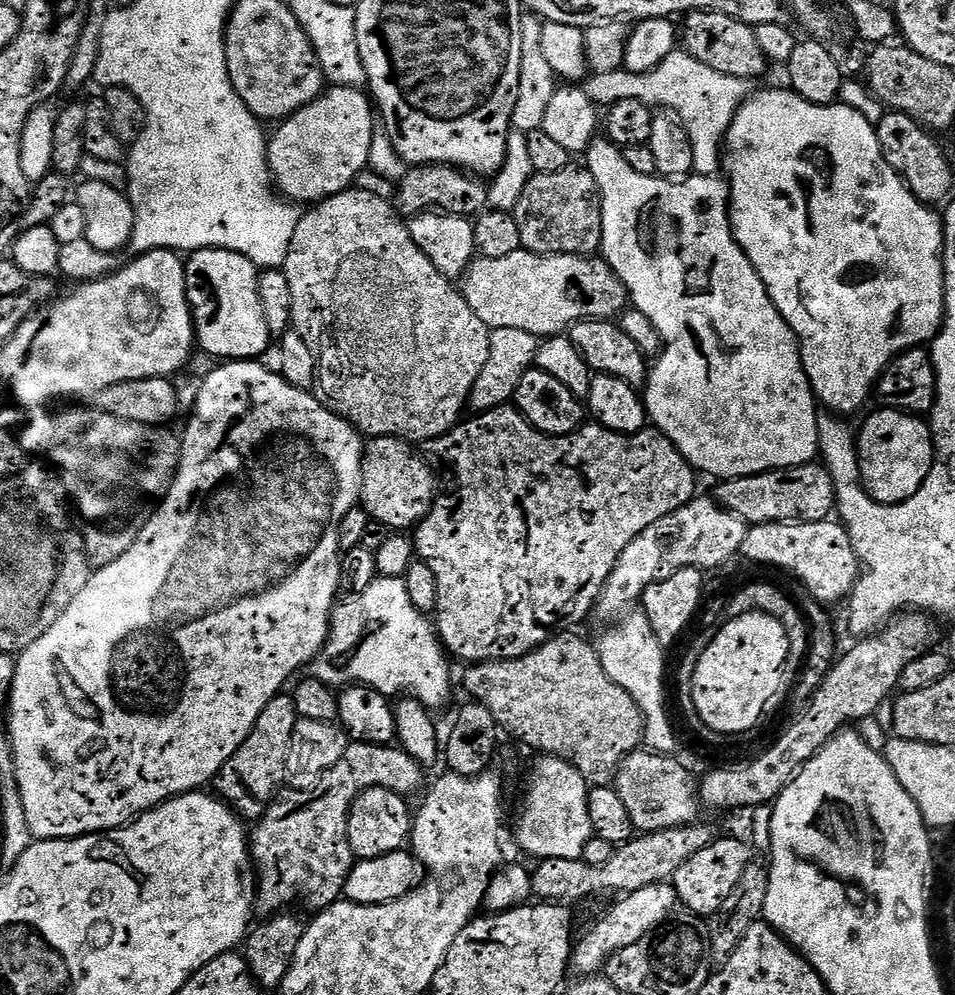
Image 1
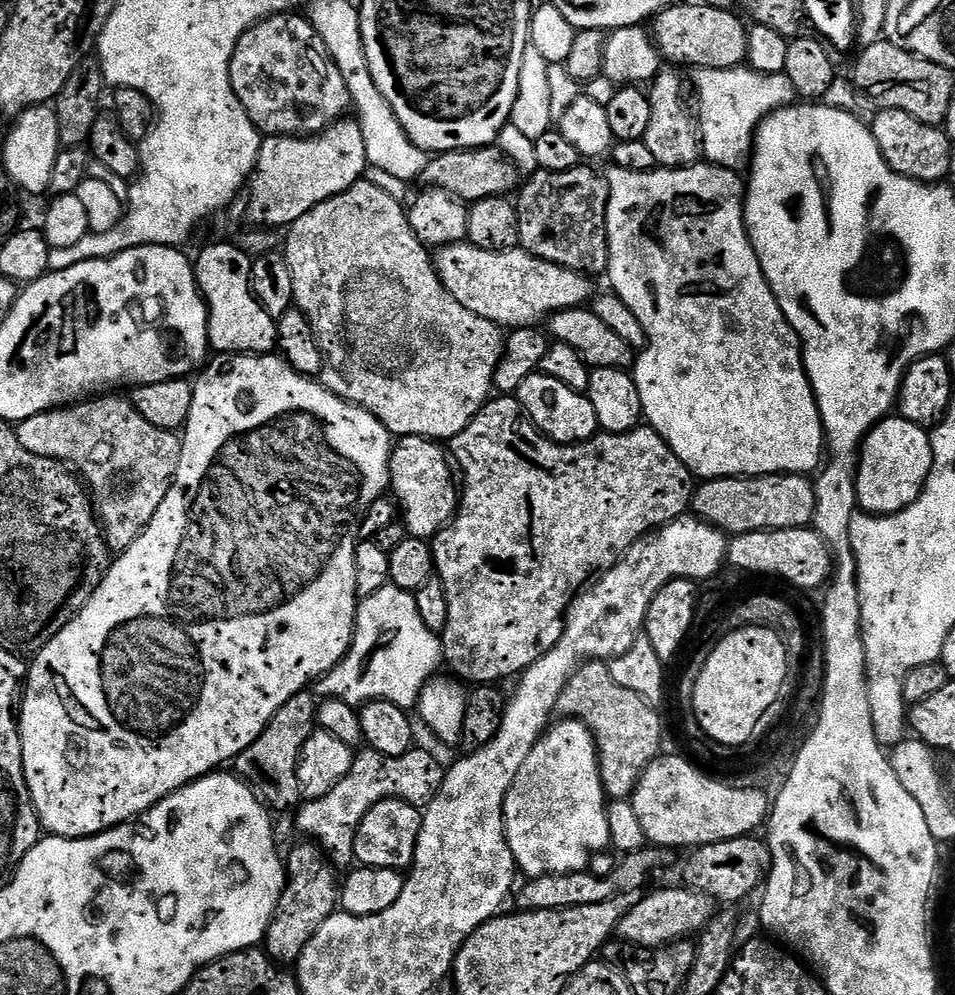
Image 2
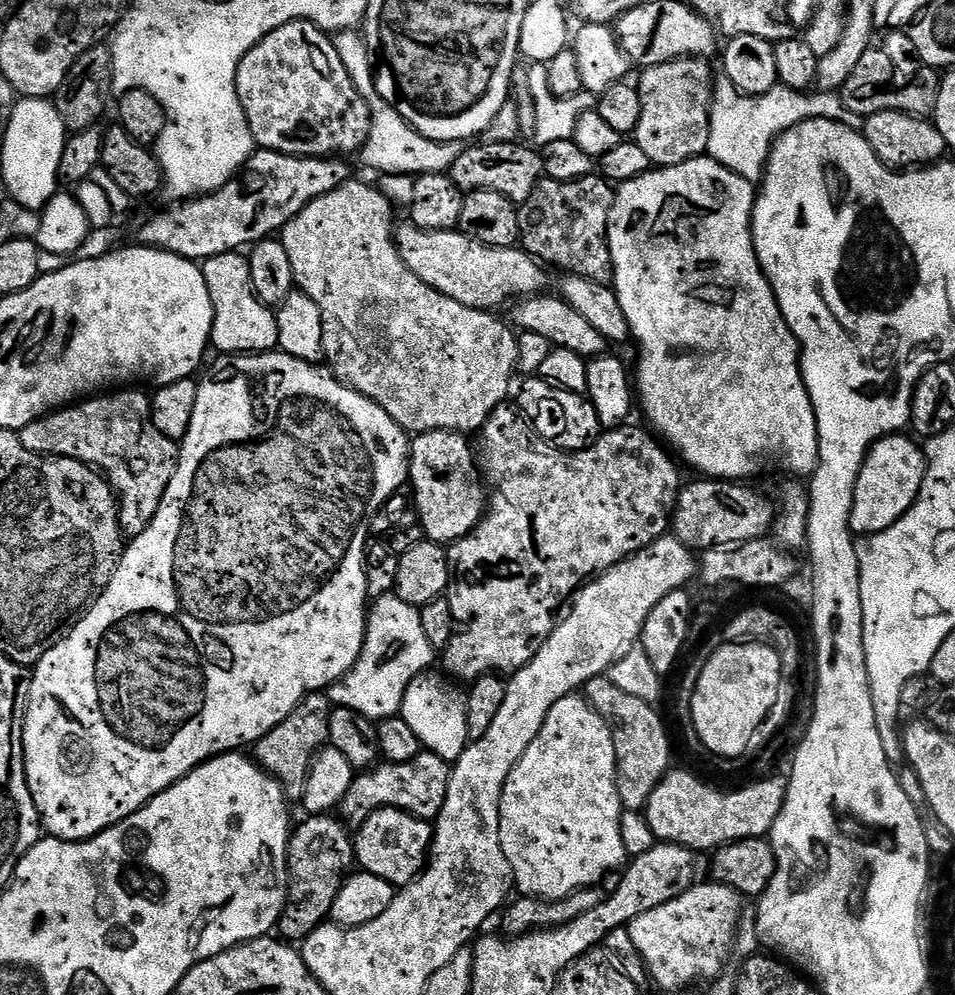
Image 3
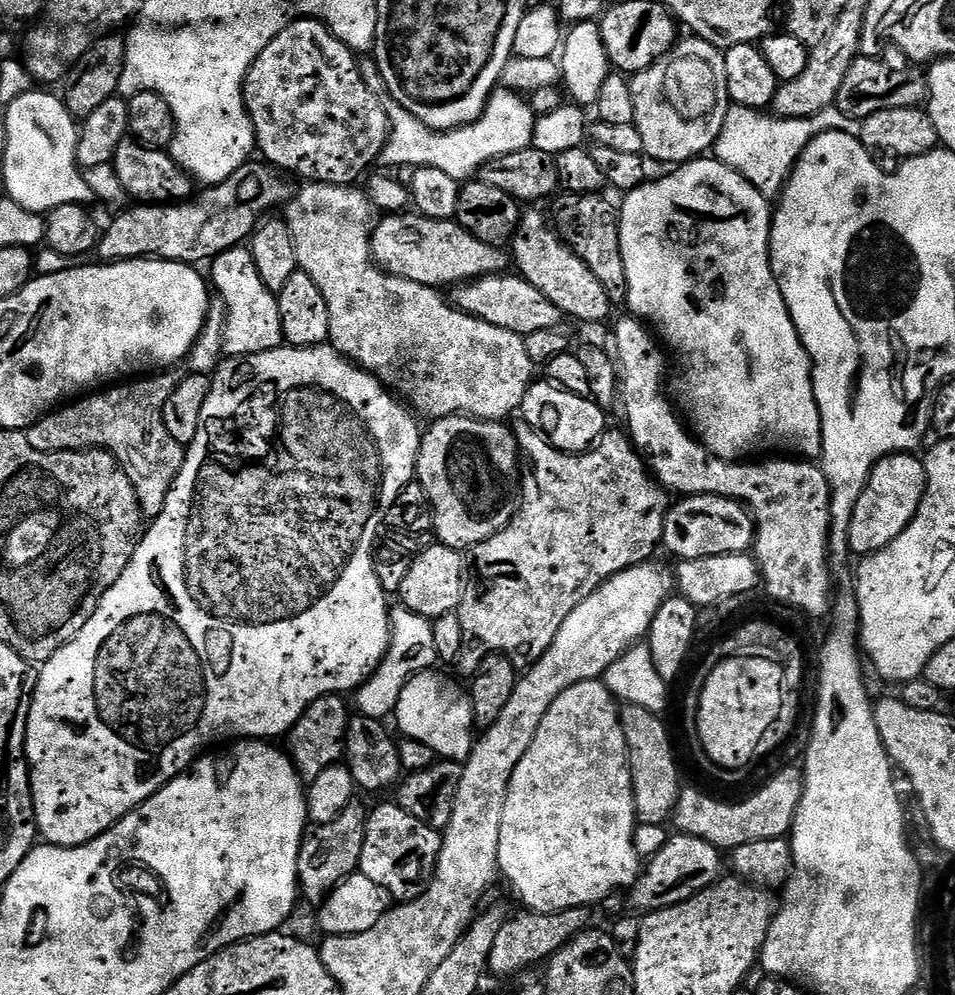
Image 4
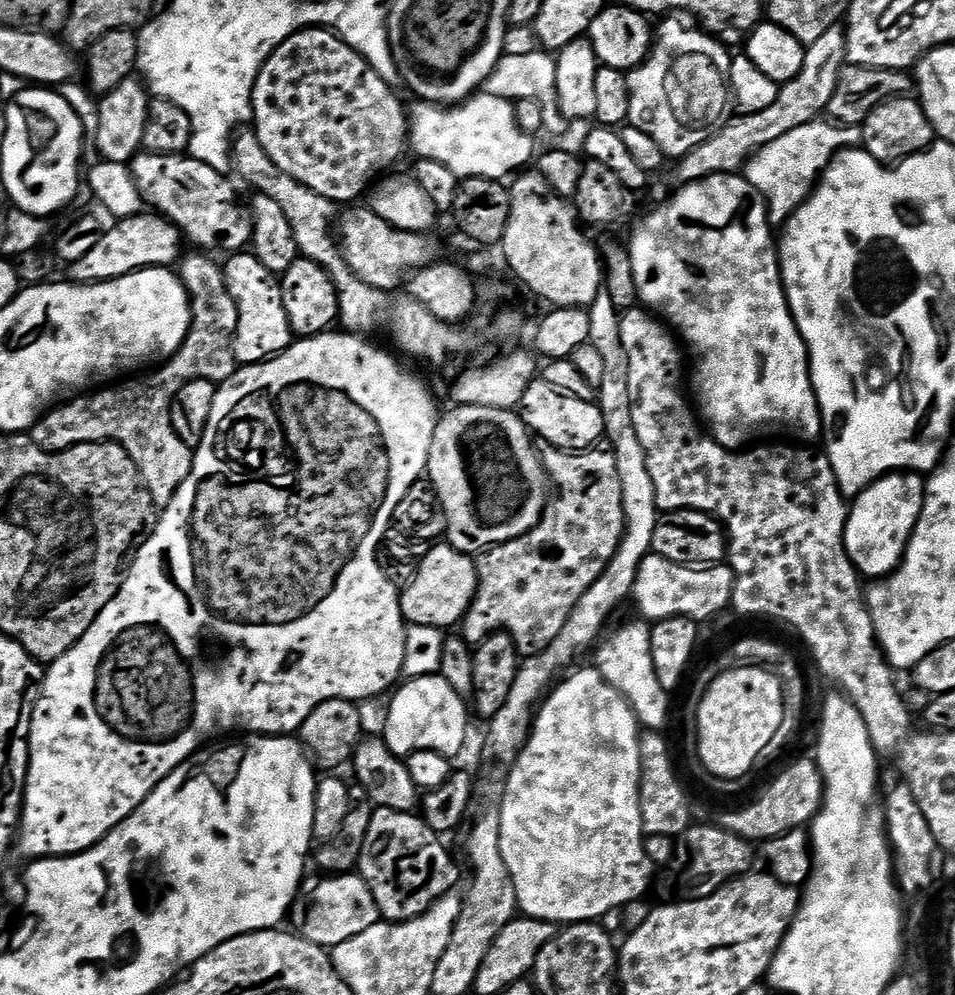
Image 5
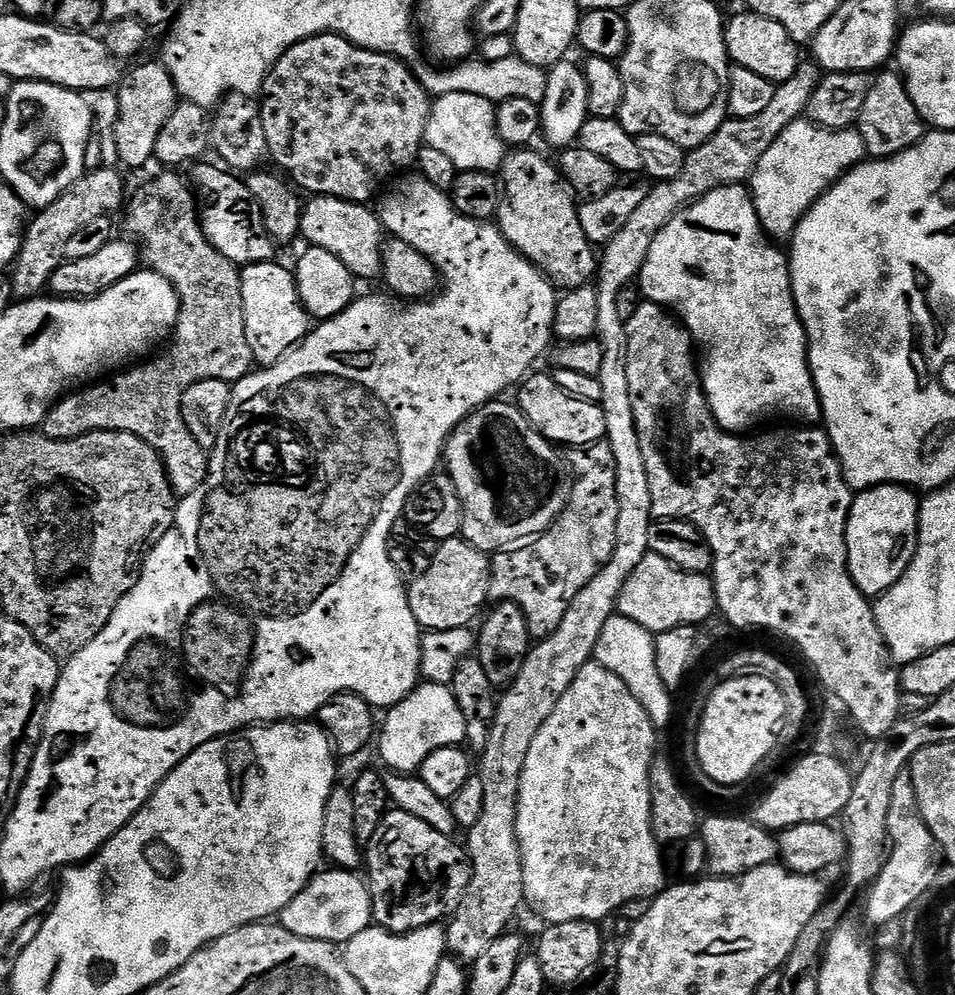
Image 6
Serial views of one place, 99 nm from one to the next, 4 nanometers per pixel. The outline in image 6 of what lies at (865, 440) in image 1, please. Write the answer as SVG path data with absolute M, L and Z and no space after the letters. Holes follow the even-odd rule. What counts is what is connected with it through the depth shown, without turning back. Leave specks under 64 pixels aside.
M879 484L877 488L866 488L855 493L852 509L846 522L846 550L848 551L848 569L852 580L863 596L879 598L890 586L906 574L910 562L916 553L916 531L920 525L921 497L903 484Z

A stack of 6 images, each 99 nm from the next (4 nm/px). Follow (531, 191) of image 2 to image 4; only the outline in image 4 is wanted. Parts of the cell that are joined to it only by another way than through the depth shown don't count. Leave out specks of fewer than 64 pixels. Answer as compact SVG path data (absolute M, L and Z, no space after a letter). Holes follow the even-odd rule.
M599 193L573 196L564 194L559 197L560 205L556 208L556 220L560 239L574 250L594 274L607 292L614 306L623 305L627 301L625 262L622 260L619 246L618 214L615 208Z

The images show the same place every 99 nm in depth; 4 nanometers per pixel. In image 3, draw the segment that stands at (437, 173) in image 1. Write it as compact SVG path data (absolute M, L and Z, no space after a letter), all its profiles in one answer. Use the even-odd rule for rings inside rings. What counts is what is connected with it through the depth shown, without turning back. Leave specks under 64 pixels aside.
M521 142L487 143L473 143L468 146L473 148L465 147L461 151L450 169L452 181L466 194L478 190L494 190L517 206L524 204L526 198L534 194L541 180L545 179L543 155L535 147L527 148Z

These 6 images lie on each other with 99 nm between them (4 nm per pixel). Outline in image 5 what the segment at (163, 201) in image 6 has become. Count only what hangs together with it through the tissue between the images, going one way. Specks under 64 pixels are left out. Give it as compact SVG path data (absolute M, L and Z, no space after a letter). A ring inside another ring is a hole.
M185 255L178 264L180 281L192 301L192 325L180 349L169 360L163 361L157 372L125 388L108 386L93 391L96 392L93 396L77 395L69 399L72 400L69 404L48 410L53 412L45 411L30 429L33 442L47 452L61 452L79 444L111 442L122 445L138 466L160 510L170 506L178 486L186 482L192 469L193 449L178 438L172 421L172 403L178 390L191 380L233 376L238 367L234 354L238 306L234 298L230 298L223 267L208 257L211 255L196 255L200 256Z

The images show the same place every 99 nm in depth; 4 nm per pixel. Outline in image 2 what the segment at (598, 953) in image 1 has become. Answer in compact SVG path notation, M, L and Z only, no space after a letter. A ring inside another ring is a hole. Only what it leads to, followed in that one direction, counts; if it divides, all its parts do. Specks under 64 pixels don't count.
M683 887L660 888L649 896L641 895L639 902L620 919L619 935L621 932L632 946L658 948L699 933L714 915L714 901L712 897L704 895L699 890Z

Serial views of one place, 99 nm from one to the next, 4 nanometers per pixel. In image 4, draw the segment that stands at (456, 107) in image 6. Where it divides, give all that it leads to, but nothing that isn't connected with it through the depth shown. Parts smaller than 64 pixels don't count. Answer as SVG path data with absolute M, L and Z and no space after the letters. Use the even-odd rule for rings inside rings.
M361 59L359 66L360 77L364 79L366 86L370 86L370 90L374 90L374 94L382 102L382 110L386 110L388 115L388 141L384 146L382 160L389 164L389 169L395 170L402 166L433 168L443 170L445 174L450 174L450 178L464 182L475 177L486 162L502 158L502 154L514 154L523 148L532 147L532 135L538 116L532 112L521 93L512 92L503 86L497 87L478 119L450 132L438 132L414 118L410 110L402 107L388 93L375 59Z

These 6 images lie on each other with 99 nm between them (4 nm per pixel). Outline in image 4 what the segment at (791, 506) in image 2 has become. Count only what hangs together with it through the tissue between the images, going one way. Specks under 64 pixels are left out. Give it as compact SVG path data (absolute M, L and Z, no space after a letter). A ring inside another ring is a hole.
M686 496L677 499L668 509L662 544L680 560L747 553L754 544L754 521L739 500L727 500L725 496Z

